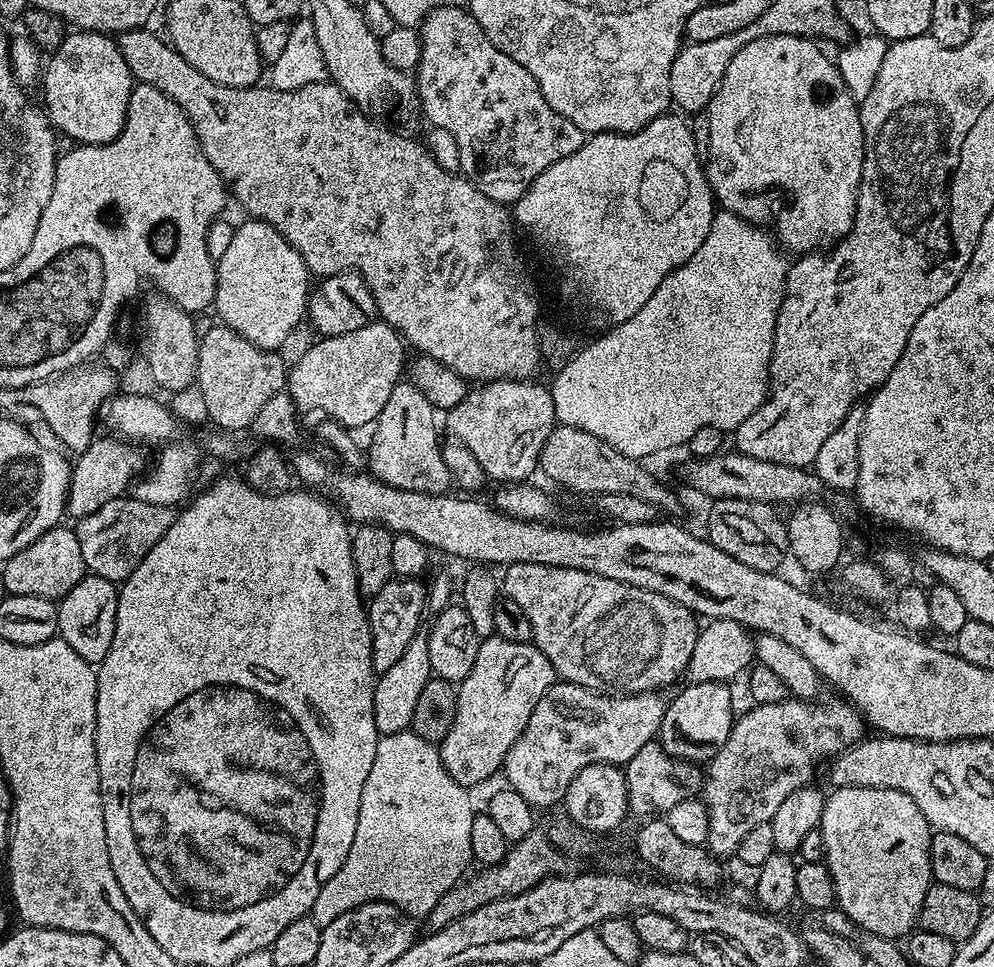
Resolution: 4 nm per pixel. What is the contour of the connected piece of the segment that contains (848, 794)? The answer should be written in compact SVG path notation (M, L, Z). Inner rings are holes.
M838 788L827 793L820 833L824 843L824 860L834 878L836 904L867 932L893 938L907 937L917 927L922 898L934 883L930 866L930 842L934 829L926 822L914 798L902 790L885 788Z

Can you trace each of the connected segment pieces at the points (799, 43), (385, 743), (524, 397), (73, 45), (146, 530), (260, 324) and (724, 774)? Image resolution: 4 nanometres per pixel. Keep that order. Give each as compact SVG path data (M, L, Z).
M778 34L777 36L759 36L754 42L750 42L746 46L742 46L742 50L738 50L738 54L734 54L734 58L730 58L730 66L726 66L726 74L722 74L722 82L716 87L716 93L712 101L708 103L706 115L710 122L710 142L709 154L706 159L706 171L708 173L708 185L712 188L713 197L721 209L725 212L733 212L736 216L742 217L743 220L749 220L757 226L768 226L772 223L771 231L774 233L775 239L778 241L781 249L787 250L789 253L795 254L811 254L817 250L827 249L836 243L843 236L848 234L854 222L854 214L856 213L856 195L860 189L860 179L862 178L862 162L864 161L864 135L862 134L862 122L860 121L860 109L857 100L850 94L850 90L846 90L846 84L842 82L842 76L836 69L835 59L830 55L827 56L821 45L815 39L806 36L787 36L787 34Z
M411 730L380 736L376 742L374 766L370 766L366 786L362 786L358 830L354 830L350 854L346 854L346 862L342 862L338 874L334 874L334 878L330 878L330 882L318 890L318 898L314 898L310 913L312 921L325 926L347 911L375 900L393 904L413 918L427 917L434 910L438 898L460 883L469 871L468 864L473 863L470 826L474 809L468 796L471 796L469 789L454 782L454 778L446 774L446 766L442 766L437 745L418 738L418 734Z
M535 379L526 380L489 380L479 386L469 387L466 398L458 402L458 406L447 409L444 424L448 427L448 436L459 440L478 458L485 477L489 481L500 480L501 485L515 484L529 479L533 471L537 471L542 446L552 429L557 427L558 421L554 410L554 398L552 389L547 383L535 384Z
M72 30L64 37L58 48L47 57L42 68L42 85L44 84L43 107L51 127L57 133L66 135L77 145L108 144L116 140L124 128L128 117L128 103L134 87L130 66L122 58L119 43L111 35L102 32Z
M121 498L98 506L94 514L86 514L75 521L74 531L78 546L82 546L82 558L88 572L98 578L106 578L111 584L119 585L150 554L150 550L170 530L176 521L176 508L154 506L150 502Z
M245 219L244 225L236 228L234 238L230 238L230 247L216 260L216 299L214 312L220 315L219 323L223 327L242 334L254 346L283 349L283 344L292 336L292 331L305 319L310 291L310 273L302 262L298 250L274 230L265 220Z
M785 698L782 702L770 702L769 704L758 704L749 707L749 712L744 712L735 717L730 730L730 738L726 738L726 743L722 745L722 750L718 750L718 754L714 754L714 758L708 761L706 765L706 775L702 780L702 799L706 810L708 811L708 842L707 851L711 852L717 858L731 857L738 850L738 846L742 842L742 838L746 838L746 834L750 834L750 830L754 830L754 826L759 824L767 824L774 818L774 810L778 810L778 806L782 806L784 799L789 794L794 794L794 790L809 787L813 783L812 780L816 776L816 767L820 764L820 759L831 758L849 748L865 735L866 729L865 717L861 716L847 700L843 698L835 698L836 700L828 700L825 704L821 702L813 702L810 700L798 700L795 698Z

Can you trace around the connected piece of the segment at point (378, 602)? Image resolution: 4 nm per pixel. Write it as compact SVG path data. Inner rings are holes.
M393 578L378 590L366 604L368 625L372 631L372 670L379 674L390 670L406 650L410 638L421 631L424 612L428 608L428 590L420 578Z

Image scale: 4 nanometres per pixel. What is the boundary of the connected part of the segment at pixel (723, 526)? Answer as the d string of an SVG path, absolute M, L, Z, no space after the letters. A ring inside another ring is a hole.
M726 498L712 500L712 509L708 512L708 532L706 538L722 554L730 554L730 558L738 558L742 566L750 566L750 570L776 572L788 551L788 525L775 507L762 502L750 502L742 498Z

